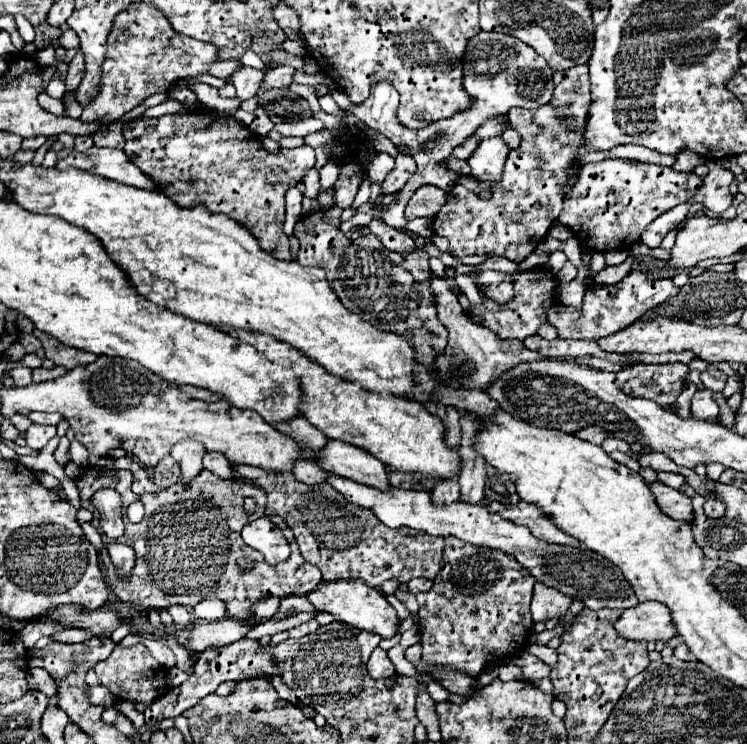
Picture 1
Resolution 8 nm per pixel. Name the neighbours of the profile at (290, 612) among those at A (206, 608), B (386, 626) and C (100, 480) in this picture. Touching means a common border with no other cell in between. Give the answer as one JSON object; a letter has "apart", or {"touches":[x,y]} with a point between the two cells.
{"A":"apart","B":{"touches":[312,603]},"C":{"touches":[293,595]}}

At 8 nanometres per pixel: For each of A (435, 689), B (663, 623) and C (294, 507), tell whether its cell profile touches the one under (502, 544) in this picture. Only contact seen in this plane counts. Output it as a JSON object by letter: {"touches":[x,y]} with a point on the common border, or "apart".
{"A":"apart","B":{"touches":[630,607]},"C":{"touches":[370,510]}}

